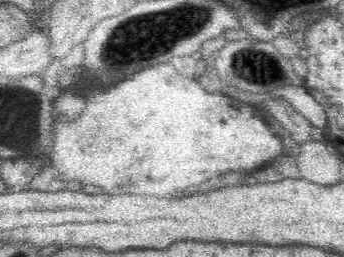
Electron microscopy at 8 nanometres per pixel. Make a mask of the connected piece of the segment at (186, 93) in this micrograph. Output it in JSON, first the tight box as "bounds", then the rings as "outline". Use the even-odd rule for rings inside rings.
{"bounds":[51,62,289,197],"outline":[[[174,62],[153,65],[109,89],[89,89],[85,91],[87,101],[81,117],[54,121],[51,163],[68,184],[87,194],[141,193],[165,197],[231,171],[252,174],[258,167],[270,165],[289,152],[252,103],[239,99],[231,91],[213,94],[201,89],[198,81],[181,77],[175,69]]]}

